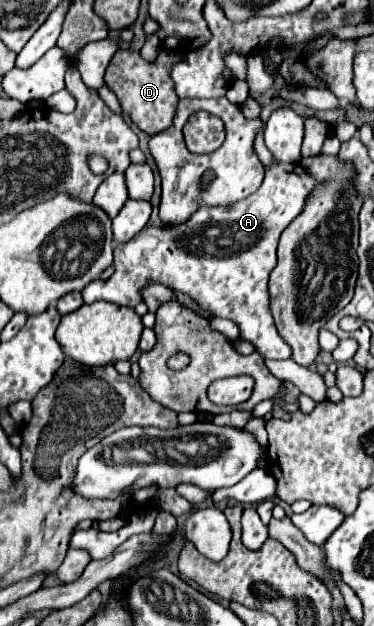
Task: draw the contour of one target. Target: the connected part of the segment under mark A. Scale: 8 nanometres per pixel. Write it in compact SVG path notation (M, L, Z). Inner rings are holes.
M274 160L266 166L264 182L256 194L232 206L200 208L180 226L146 226L130 242L118 244L114 250L114 274L108 280L92 280L92 284L82 290L84 302L92 304L96 300L106 300L134 308L142 302L140 288L146 282L162 282L190 294L202 310L234 320L240 326L242 338L256 344L256 350L264 358L290 358L292 348L278 334L268 308L266 282L276 266L280 232L300 214L314 184L316 182L312 182L300 164Z

